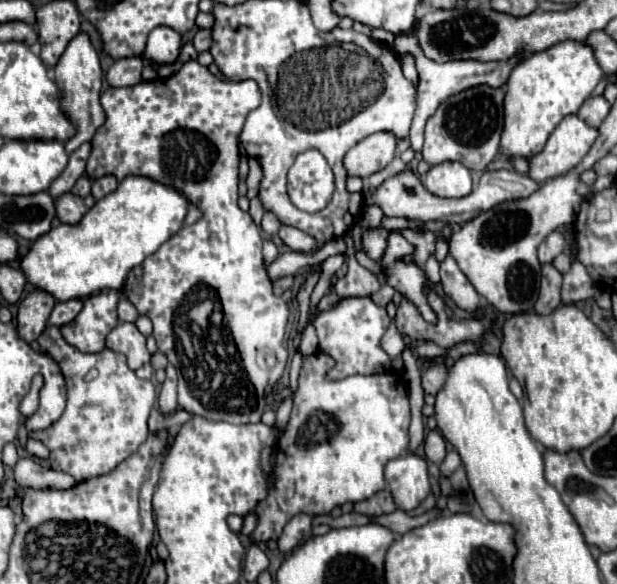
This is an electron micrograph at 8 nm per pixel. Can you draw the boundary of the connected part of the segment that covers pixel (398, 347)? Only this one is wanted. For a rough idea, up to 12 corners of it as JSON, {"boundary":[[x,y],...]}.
{"boundary":[[389,304],[391,326],[381,346],[393,360],[401,358],[407,344],[395,328],[395,306]]}

